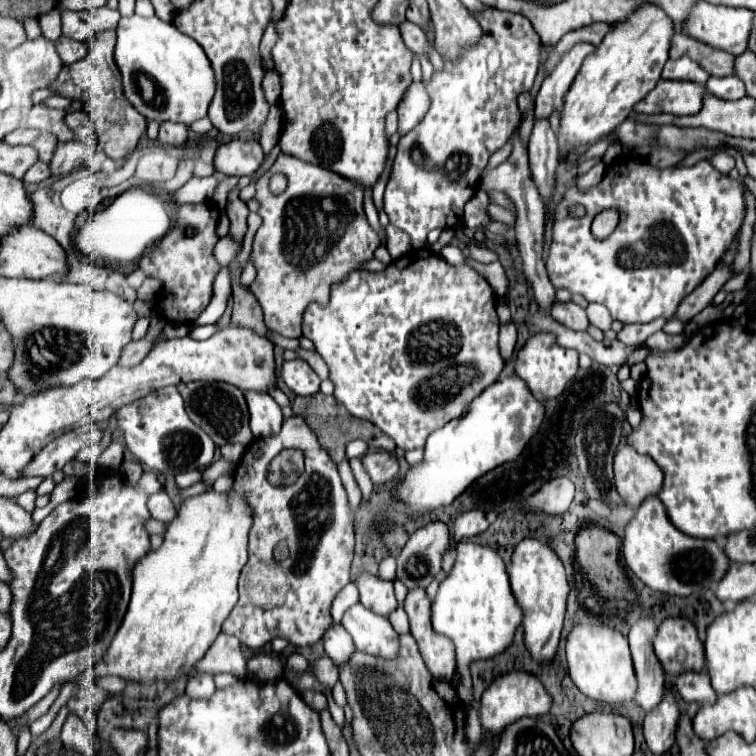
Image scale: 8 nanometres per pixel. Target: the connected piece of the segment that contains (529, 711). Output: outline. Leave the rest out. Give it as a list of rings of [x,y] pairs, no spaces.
[[[512,671],[512,673],[506,673],[506,675],[494,679],[492,685],[484,691],[482,701],[480,701],[480,721],[482,721],[484,729],[492,731],[498,737],[500,729],[504,729],[504,725],[510,725],[512,721],[516,721],[520,717],[540,717],[540,715],[548,713],[550,707],[552,707],[552,697],[544,689],[544,685],[538,677],[534,677],[532,673],[526,673],[526,671]]]

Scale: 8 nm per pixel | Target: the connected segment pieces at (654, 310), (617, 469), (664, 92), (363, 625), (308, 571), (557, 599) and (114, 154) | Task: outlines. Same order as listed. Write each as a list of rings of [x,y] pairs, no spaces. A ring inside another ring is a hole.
[[[626,159],[626,161],[616,161],[614,165],[608,167],[606,171],[606,177],[600,181],[598,187],[590,189],[588,193],[580,193],[576,187],[566,191],[564,199],[560,201],[560,205],[556,207],[556,221],[554,221],[554,241],[552,241],[552,247],[550,247],[550,255],[548,255],[548,261],[546,261],[546,269],[548,269],[548,277],[552,281],[552,285],[556,289],[560,287],[566,287],[570,293],[582,293],[586,297],[586,301],[594,301],[594,303],[602,303],[610,309],[610,315],[612,319],[616,321],[622,321],[622,323],[648,323],[648,321],[654,321],[658,317],[664,317],[664,319],[672,319],[678,305],[682,303],[684,297],[688,297],[698,285],[700,281],[704,281],[704,277],[708,277],[708,273],[712,273],[718,263],[722,261],[724,253],[730,249],[738,229],[740,229],[740,223],[744,219],[744,181],[734,181],[730,179],[728,175],[720,173],[718,169],[712,167],[710,161],[698,161],[696,165],[692,167],[682,167],[682,169],[674,169],[674,167],[668,167],[668,169],[652,169],[650,165],[646,165],[646,161],[640,161],[640,159]],[[574,205],[584,205],[586,207],[586,215],[584,217],[572,217],[570,215],[570,207]],[[610,207],[616,207],[618,213],[620,213],[620,221],[618,221],[618,227],[616,231],[612,233],[612,237],[608,239],[596,239],[590,231],[590,225],[594,221],[594,217],[604,211],[604,209],[610,209]]]
[[[624,445],[614,457],[614,485],[626,505],[638,509],[646,497],[658,495],[664,473],[650,459]]]
[[[660,81],[640,103],[634,105],[636,113],[642,115],[694,115],[702,107],[702,97],[706,95],[704,85],[690,81]]]
[[[362,603],[352,605],[344,613],[342,625],[352,635],[358,651],[384,659],[398,657],[400,649],[398,633],[392,629],[388,619],[376,617],[370,609],[364,609]]]
[[[292,417],[284,421],[282,431],[276,437],[254,439],[246,447],[246,453],[234,473],[234,491],[242,491],[254,509],[248,563],[274,561],[274,547],[280,541],[286,541],[286,547],[292,549],[288,565],[290,591],[286,597],[292,605],[262,609],[252,605],[248,595],[242,591],[240,601],[230,611],[222,631],[238,637],[242,645],[250,649],[260,649],[274,637],[282,637],[294,647],[318,643],[326,629],[334,623],[330,607],[334,597],[350,583],[350,563],[354,555],[354,511],[348,505],[338,465],[318,443],[318,437],[306,421],[302,417]],[[290,447],[304,453],[306,469],[294,485],[274,487],[266,481],[266,469],[282,449]]]
[[[526,537],[516,545],[508,573],[512,591],[524,609],[524,643],[536,661],[550,661],[558,649],[570,589],[564,565],[550,545],[542,543],[540,539]]]
[[[102,31],[92,39],[92,49],[86,59],[66,65],[58,79],[50,85],[58,95],[76,99],[86,99],[86,111],[90,113],[96,133],[100,139],[100,145],[104,153],[112,159],[124,159],[128,153],[132,153],[146,131],[146,119],[140,115],[132,103],[124,97],[122,91],[122,77],[114,61],[114,45],[116,45],[116,33],[114,31]]]

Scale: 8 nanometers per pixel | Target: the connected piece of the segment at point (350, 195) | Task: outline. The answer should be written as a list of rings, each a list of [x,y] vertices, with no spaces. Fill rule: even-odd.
[[[278,155],[274,165],[256,181],[256,199],[260,201],[262,227],[252,241],[250,259],[256,267],[256,279],[248,289],[262,305],[266,327],[282,337],[298,339],[306,307],[310,303],[326,305],[332,285],[370,261],[380,237],[366,221],[360,187],[294,155]],[[274,173],[288,177],[288,189],[282,195],[272,195],[268,189]]]

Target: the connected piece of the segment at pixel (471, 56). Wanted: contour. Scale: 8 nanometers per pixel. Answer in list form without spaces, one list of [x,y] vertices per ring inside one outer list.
[[[488,7],[484,13],[474,13],[480,21],[484,35],[482,39],[462,53],[458,65],[446,61],[444,73],[434,73],[426,91],[432,99],[430,111],[422,123],[406,133],[398,143],[398,153],[392,165],[392,173],[384,193],[384,211],[390,223],[406,231],[412,237],[414,247],[424,247],[426,235],[432,229],[452,229],[462,223],[464,205],[476,195],[478,181],[486,169],[490,157],[506,145],[514,127],[520,121],[516,97],[532,89],[536,71],[540,67],[542,41],[530,21],[524,15],[508,13]]]

